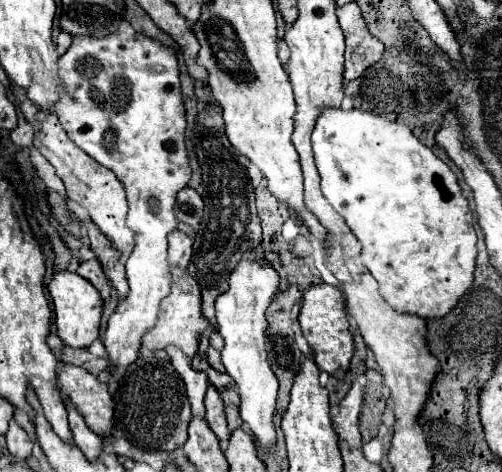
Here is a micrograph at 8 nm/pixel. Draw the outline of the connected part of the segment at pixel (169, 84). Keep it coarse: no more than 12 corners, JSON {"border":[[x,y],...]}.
{"border":[[123,22],[75,36],[53,110],[127,190],[121,380],[171,288],[193,174],[179,62]]}

